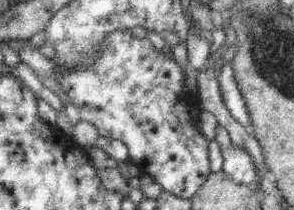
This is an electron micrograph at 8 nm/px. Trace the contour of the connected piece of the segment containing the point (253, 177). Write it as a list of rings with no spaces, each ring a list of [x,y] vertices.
[[[221,125],[217,127],[213,145],[221,150],[222,170],[229,174],[233,181],[249,185],[253,191],[258,191],[261,178],[257,174],[257,164],[243,146],[236,146],[231,142],[229,132]]]

